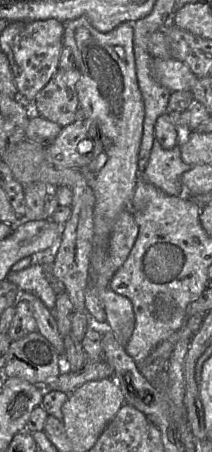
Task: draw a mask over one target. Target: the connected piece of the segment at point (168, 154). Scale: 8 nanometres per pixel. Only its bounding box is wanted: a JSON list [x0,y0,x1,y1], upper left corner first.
[142,139,195,196]

